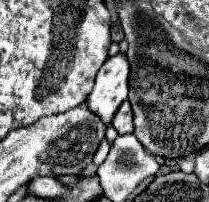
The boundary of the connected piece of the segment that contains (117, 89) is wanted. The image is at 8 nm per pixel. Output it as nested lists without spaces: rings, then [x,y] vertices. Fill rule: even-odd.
[[[121,52],[117,56],[107,58],[107,62],[103,64],[95,78],[93,92],[87,96],[87,104],[91,106],[91,110],[95,110],[95,114],[99,114],[109,124],[121,102],[127,100],[129,74],[131,64],[127,54]]]

